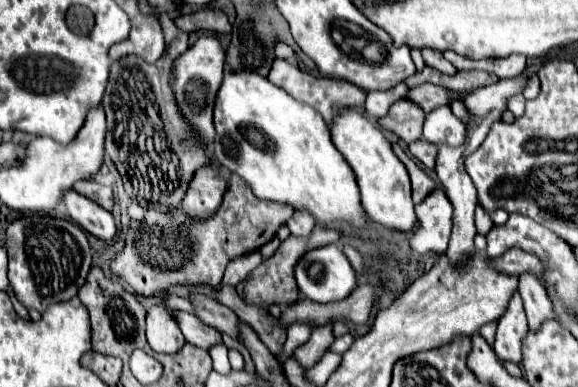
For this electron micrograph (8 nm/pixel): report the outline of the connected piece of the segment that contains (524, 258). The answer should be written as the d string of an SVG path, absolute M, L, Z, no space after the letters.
M512 248L506 254L502 254L500 258L490 260L492 266L496 266L496 270L504 270L508 274L534 274L538 280L542 280L542 262L534 256L528 254L520 248Z

